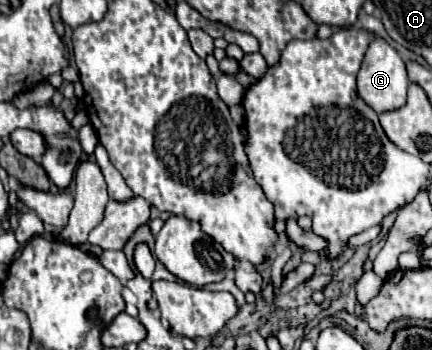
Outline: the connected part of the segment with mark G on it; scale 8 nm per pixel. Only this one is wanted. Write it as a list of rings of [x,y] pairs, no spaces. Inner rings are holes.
[[[374,38],[368,46],[362,68],[358,72],[358,94],[360,94],[360,98],[376,114],[384,114],[384,112],[398,110],[406,104],[406,88],[408,88],[408,78],[406,78],[406,66],[404,66],[402,58],[398,56],[398,52],[388,42],[384,42],[382,38]]]

